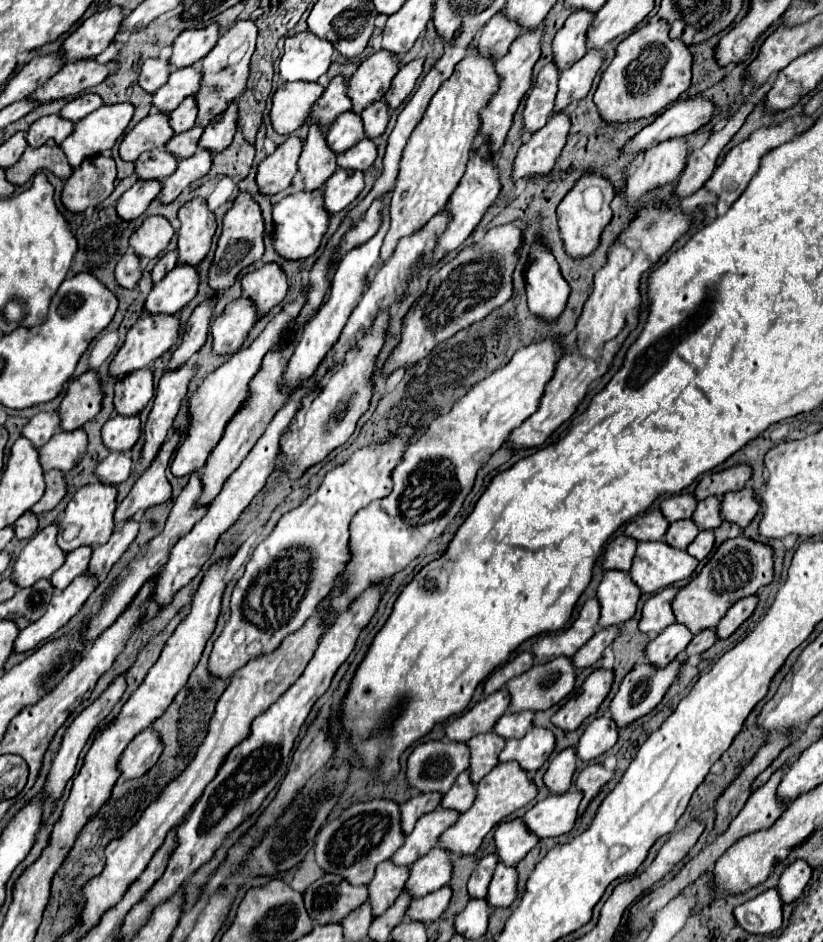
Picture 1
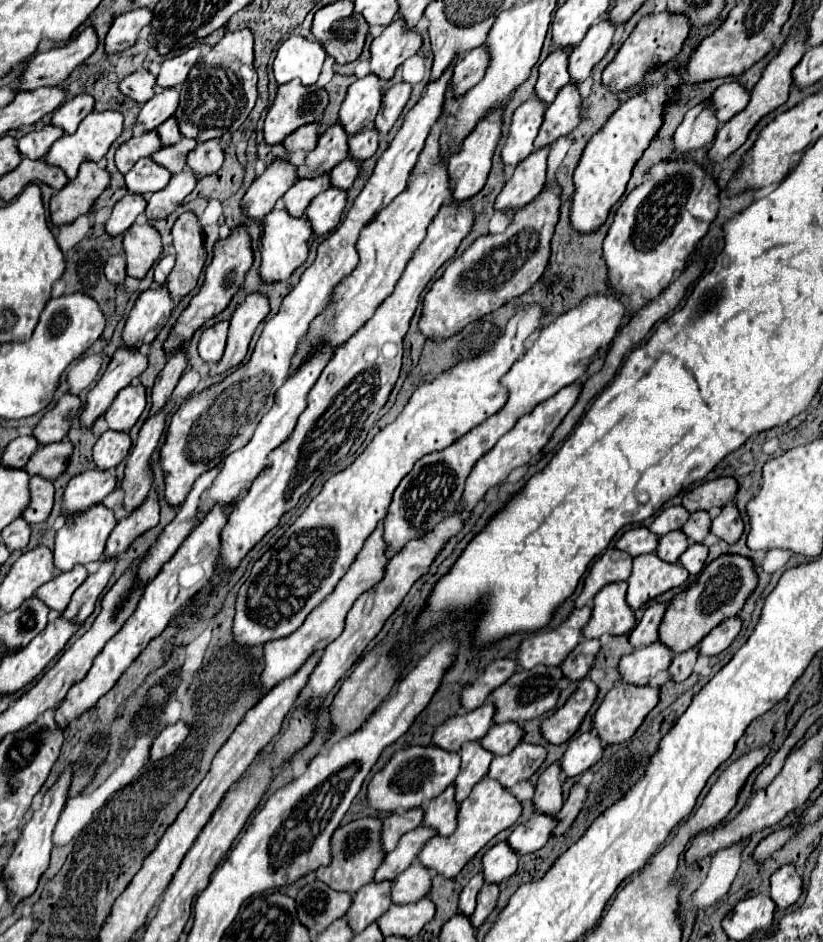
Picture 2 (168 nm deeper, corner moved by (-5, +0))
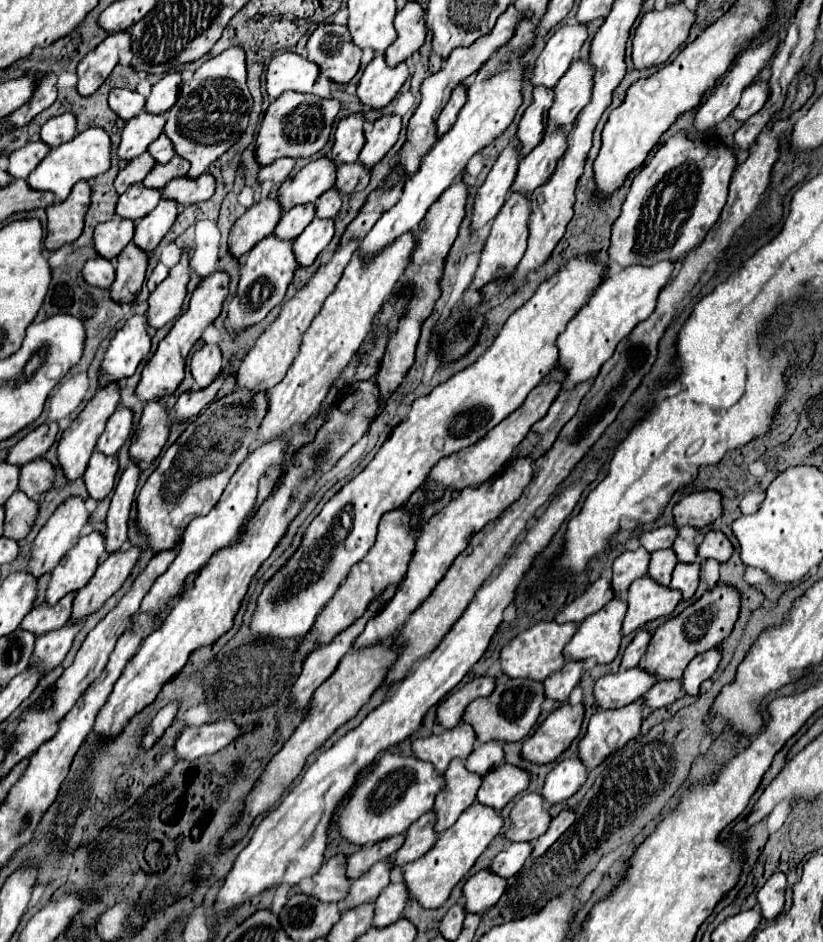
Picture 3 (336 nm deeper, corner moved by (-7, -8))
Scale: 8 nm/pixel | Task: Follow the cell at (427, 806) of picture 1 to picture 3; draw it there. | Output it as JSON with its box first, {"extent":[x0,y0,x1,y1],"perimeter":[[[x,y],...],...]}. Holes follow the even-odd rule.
{"extent":[345,836,403,880],"perimeter":[[[391,836],[391,840],[383,840],[379,844],[373,844],[369,848],[361,848],[357,850],[353,856],[347,858],[347,872],[345,876],[349,880],[359,878],[367,868],[371,868],[375,862],[389,858],[391,854],[395,854],[395,848],[399,848],[399,844],[403,844],[403,836]]]}

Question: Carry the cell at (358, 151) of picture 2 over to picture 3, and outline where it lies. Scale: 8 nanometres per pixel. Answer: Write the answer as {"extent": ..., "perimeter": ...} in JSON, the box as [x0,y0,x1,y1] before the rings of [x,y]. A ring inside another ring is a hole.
{"extent":[335,162,369,194],"perimeter":[[[359,162],[355,164],[341,164],[337,168],[337,180],[335,180],[335,190],[339,194],[353,194],[361,192],[369,184],[369,170],[363,168]]]}

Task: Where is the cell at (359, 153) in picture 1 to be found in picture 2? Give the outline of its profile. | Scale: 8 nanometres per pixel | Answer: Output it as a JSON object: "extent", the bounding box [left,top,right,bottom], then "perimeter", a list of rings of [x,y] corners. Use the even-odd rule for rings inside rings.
{"extent":[331,158,361,188],"perimeter":[[[345,158],[341,164],[337,164],[337,168],[331,172],[331,184],[335,188],[351,188],[351,184],[355,182],[355,178],[361,172],[361,164],[355,158]]]}

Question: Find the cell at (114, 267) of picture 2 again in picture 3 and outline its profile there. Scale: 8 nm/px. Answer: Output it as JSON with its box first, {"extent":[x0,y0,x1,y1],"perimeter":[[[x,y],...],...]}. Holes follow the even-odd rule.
{"extent":[81,260,115,288],"perimeter":[[[87,260],[81,268],[83,280],[91,286],[99,286],[99,288],[109,288],[115,280],[115,266],[109,260]]]}

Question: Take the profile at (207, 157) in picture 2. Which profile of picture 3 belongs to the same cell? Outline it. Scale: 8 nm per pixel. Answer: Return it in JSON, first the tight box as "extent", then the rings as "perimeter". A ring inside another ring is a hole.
{"extent":[161,172,215,206],"perimeter":[[[205,172],[203,176],[199,176],[199,180],[187,180],[187,178],[171,180],[161,190],[161,198],[175,200],[179,206],[189,206],[209,200],[213,192],[215,192],[215,178],[209,172]]]}

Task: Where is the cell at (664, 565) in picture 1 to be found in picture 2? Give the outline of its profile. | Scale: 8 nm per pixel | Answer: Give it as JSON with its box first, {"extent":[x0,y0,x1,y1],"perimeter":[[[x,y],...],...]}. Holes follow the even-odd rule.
{"extent":[627,552,689,610],"perimeter":[[[655,552],[641,554],[633,560],[633,574],[627,580],[627,602],[633,610],[641,608],[651,598],[681,586],[689,578],[689,572],[681,562],[665,562]]]}

